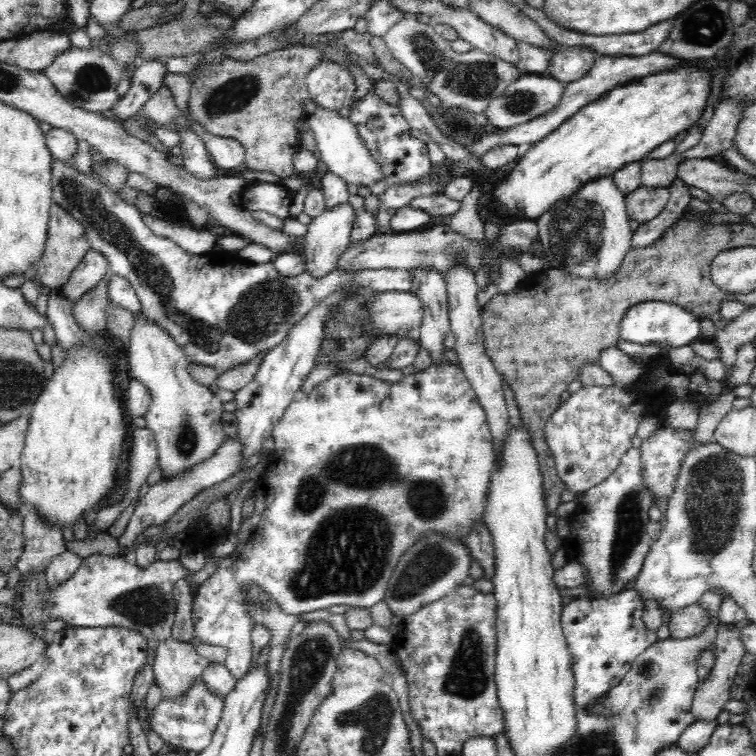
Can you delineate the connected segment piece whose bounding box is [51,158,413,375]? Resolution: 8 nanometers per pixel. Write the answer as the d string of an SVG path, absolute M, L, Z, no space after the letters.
M53 160L51 164L51 199L66 209L84 227L91 249L100 252L109 265L109 275L120 276L131 283L141 303L142 316L163 328L183 348L190 363L214 368L217 375L244 364L260 353L266 354L280 344L291 328L304 320L310 312L332 292L344 287L362 287L368 292L411 292L412 272L406 270L362 270L340 272L334 270L316 279L308 271L292 279L276 271L273 262L254 265L251 262L223 252L210 251L197 256L186 253L175 242L155 236L144 224L136 205L124 202L117 193L103 185L98 178Z

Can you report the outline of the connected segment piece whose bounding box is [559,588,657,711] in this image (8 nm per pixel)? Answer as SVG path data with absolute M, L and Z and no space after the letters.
M634 589L592 599L573 598L560 612L560 627L570 653L575 678L573 703L578 711L605 695L632 668L636 657L657 641L656 633L644 627L644 602Z

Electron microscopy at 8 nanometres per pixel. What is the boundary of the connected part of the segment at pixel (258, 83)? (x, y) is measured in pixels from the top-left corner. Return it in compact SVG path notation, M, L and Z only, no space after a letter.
M296 45L270 51L256 56L254 60L236 59L224 56L223 60L210 60L196 74L189 91L189 119L196 121L204 131L212 135L228 137L242 143L245 148L245 161L248 170L272 172L283 179L295 176L293 156L303 148L299 140L300 131L296 125L303 120L303 106L310 102L305 78L308 72L322 61L322 53L314 47Z

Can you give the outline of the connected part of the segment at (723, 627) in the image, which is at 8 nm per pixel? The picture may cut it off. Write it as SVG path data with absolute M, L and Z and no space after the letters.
M719 624L716 628L714 653L714 666L706 680L701 681L699 687L695 690L691 704L692 715L695 720L713 720L717 718L723 707L731 702L731 688L737 674L737 670L743 656L747 653L744 643L742 642L741 629L734 624Z

